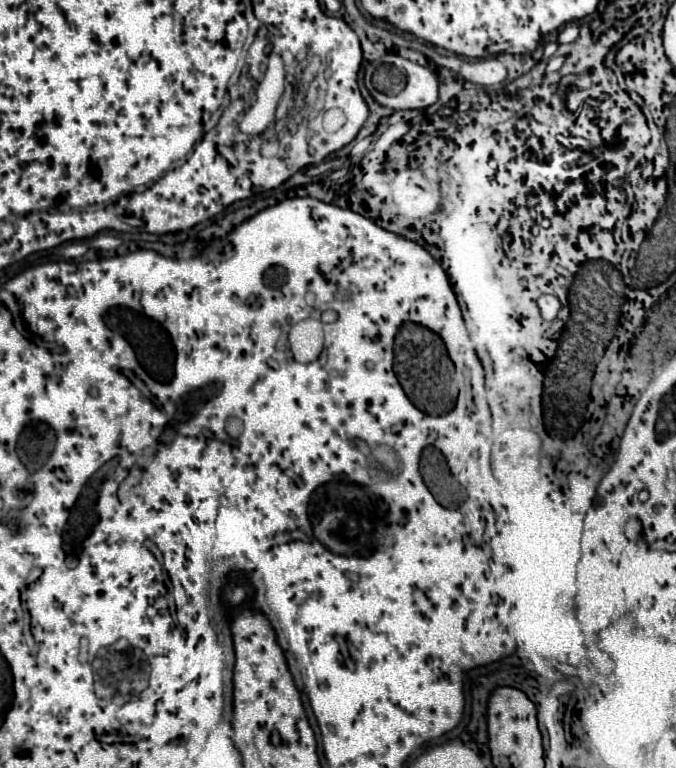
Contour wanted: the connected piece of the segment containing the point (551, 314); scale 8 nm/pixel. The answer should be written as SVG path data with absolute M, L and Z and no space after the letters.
M541 295L537 299L537 305L539 305L539 311L541 311L541 317L547 319L547 321L553 321L561 309L561 303L555 295Z

